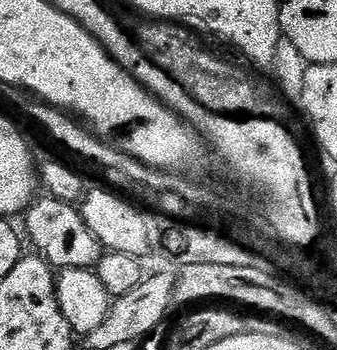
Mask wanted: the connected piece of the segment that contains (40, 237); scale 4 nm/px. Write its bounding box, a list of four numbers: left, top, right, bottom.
[24,195,104,270]

